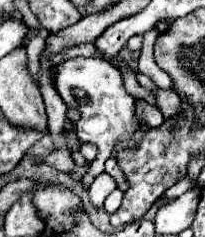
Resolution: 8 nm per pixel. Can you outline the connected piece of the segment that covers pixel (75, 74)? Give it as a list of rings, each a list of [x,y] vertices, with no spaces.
[[[71,58],[53,68],[53,86],[63,98],[63,102],[69,108],[77,108],[81,118],[75,124],[77,138],[81,142],[91,142],[99,148],[96,159],[90,164],[88,172],[81,182],[85,190],[89,189],[95,176],[104,172],[104,164],[111,156],[111,150],[115,148],[115,142],[119,142],[123,136],[137,130],[139,122],[135,120],[135,98],[127,94],[123,88],[121,72],[103,58]]]

